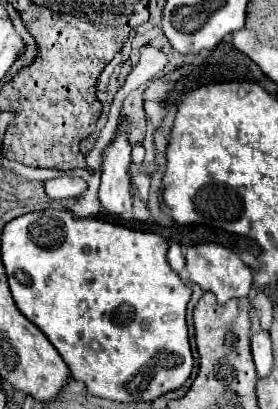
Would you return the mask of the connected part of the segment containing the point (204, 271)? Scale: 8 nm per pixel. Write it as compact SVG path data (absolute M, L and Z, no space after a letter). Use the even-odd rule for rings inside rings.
M197 244L187 248L187 270L189 270L189 280L199 284L203 290L209 290L217 296L219 304L225 304L231 298L241 298L247 296L251 290L251 268L243 264L243 260L231 252L229 248L221 244Z

